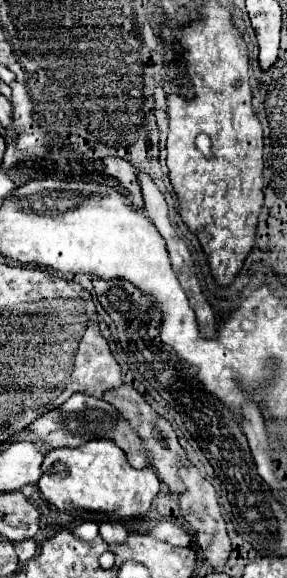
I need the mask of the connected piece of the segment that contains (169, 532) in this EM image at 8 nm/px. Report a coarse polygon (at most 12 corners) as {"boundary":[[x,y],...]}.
{"boundary":[[160,522],[148,536],[172,546],[190,546],[190,536],[174,522]]}

